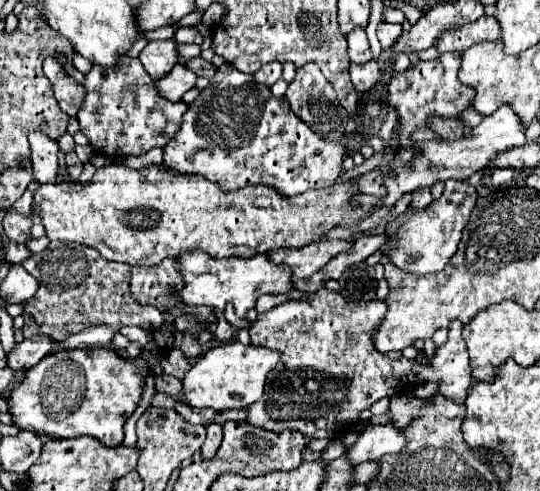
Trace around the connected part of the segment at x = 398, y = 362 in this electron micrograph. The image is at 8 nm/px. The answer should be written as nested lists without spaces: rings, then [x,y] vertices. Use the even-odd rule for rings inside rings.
[[[319,289],[309,301],[287,301],[259,315],[257,323],[249,329],[251,343],[277,349],[283,355],[275,371],[269,373],[265,395],[259,403],[249,405],[247,423],[275,433],[299,429],[313,439],[335,439],[343,429],[353,427],[359,415],[375,401],[397,395],[403,383],[435,381],[437,393],[453,399],[453,403],[465,403],[467,389],[471,387],[471,365],[461,337],[463,323],[455,319],[449,325],[449,339],[437,347],[433,357],[419,351],[413,361],[403,357],[391,361],[373,345],[375,329],[381,325],[385,311],[383,301],[351,303],[339,293]]]

